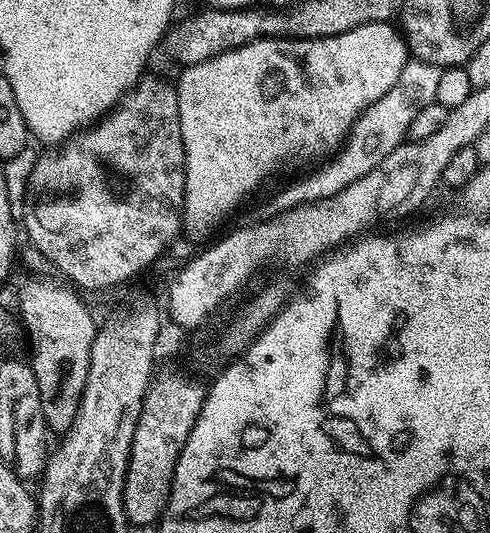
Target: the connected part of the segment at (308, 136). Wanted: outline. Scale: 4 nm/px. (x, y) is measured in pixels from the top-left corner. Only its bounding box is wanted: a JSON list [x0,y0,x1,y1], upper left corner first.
[178,22,410,230]

